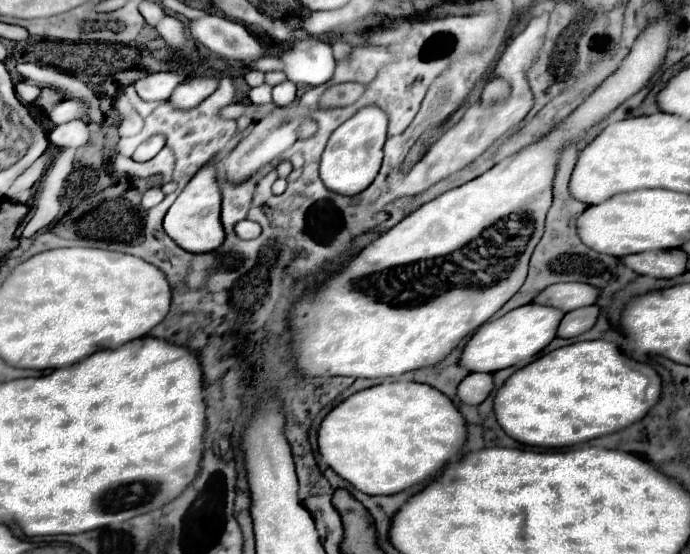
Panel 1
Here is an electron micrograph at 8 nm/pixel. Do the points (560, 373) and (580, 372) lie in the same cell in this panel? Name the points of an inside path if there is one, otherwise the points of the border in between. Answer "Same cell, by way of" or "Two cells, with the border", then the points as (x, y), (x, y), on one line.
Same cell, by way of (570, 376)

